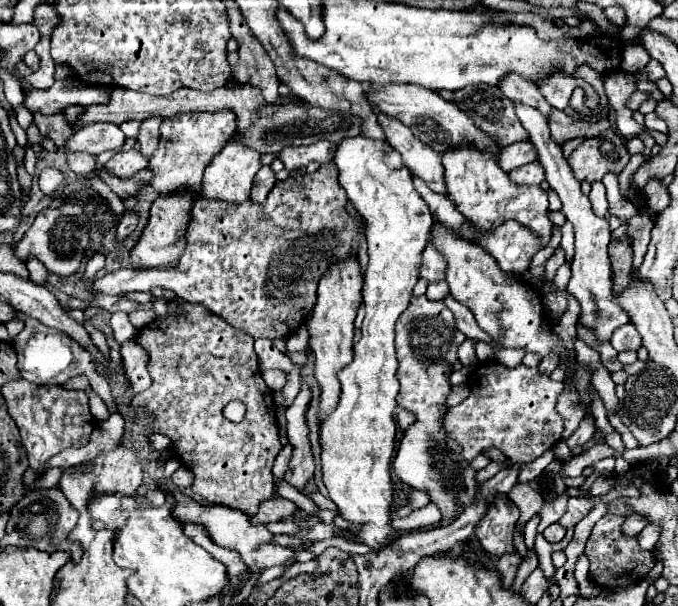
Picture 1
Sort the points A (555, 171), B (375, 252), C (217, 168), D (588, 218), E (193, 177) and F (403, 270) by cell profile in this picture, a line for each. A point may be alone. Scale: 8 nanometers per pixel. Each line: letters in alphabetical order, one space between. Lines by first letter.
A D
B F
C
E

